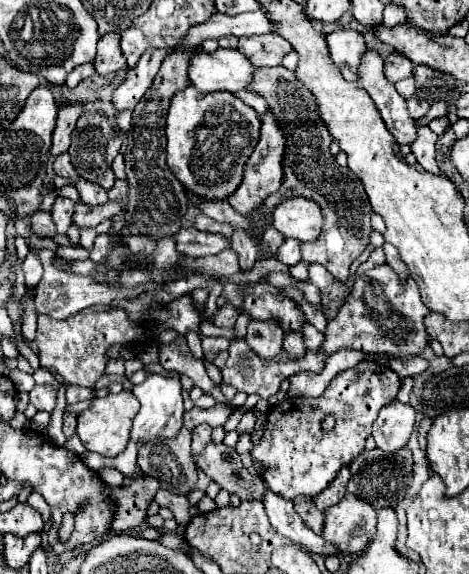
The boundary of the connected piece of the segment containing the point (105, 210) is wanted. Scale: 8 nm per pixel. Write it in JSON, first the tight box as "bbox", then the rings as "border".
{"bbox":[72,201,124,227],"border":[[[108,201],[104,205],[94,205],[94,207],[78,203],[72,221],[78,227],[96,227],[100,221],[110,219],[110,217],[120,215],[120,213],[124,213],[124,205],[120,201]]]}

